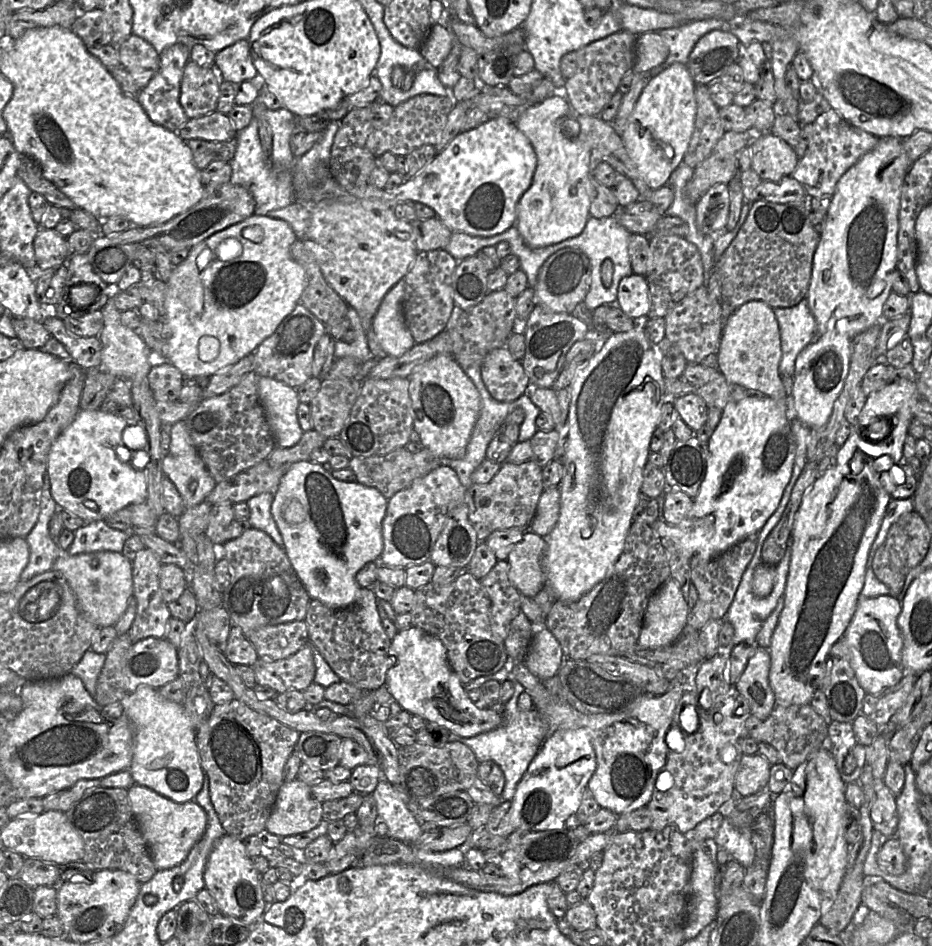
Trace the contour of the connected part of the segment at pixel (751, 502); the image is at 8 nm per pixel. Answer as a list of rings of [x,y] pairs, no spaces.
[[[758,393],[729,402],[708,442],[705,476],[688,516],[678,525],[667,524],[661,516],[650,527],[661,537],[672,540],[688,559],[710,559],[728,550],[747,537],[758,534],[776,511],[791,478],[795,441],[783,404]]]

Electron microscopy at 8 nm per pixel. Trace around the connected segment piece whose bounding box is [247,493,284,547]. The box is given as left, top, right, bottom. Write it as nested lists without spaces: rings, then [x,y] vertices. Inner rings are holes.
[[[261,493],[250,498],[247,501],[250,508],[248,521],[251,528],[266,532],[279,546],[284,547],[283,537],[271,514],[273,497],[270,493]]]

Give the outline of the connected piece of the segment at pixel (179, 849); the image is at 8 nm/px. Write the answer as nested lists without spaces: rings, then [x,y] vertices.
[[[138,784],[132,785],[127,791],[132,812],[156,869],[165,870],[181,864],[205,833],[207,827],[205,810],[194,800],[174,802]]]

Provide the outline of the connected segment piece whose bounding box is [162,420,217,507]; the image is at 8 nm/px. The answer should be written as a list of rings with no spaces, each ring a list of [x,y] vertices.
[[[178,421],[169,427],[170,448],[163,459],[162,470],[179,491],[186,507],[195,507],[206,500],[213,491],[217,482],[206,468],[198,450],[190,436],[186,422]]]

